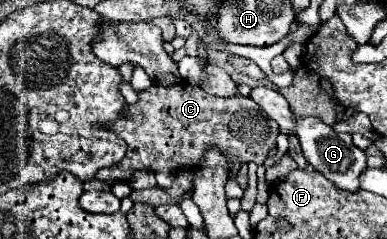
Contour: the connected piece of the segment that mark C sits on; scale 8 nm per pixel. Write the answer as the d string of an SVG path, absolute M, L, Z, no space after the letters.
M176 83L170 87L152 85L148 91L138 93L138 97L138 103L126 105L124 117L110 125L110 129L128 143L128 151L118 165L98 171L96 179L104 183L128 181L136 169L180 171L198 167L204 151L210 147L222 149L230 165L252 161L262 165L280 133L278 123L266 117L250 97L222 99L190 83Z

